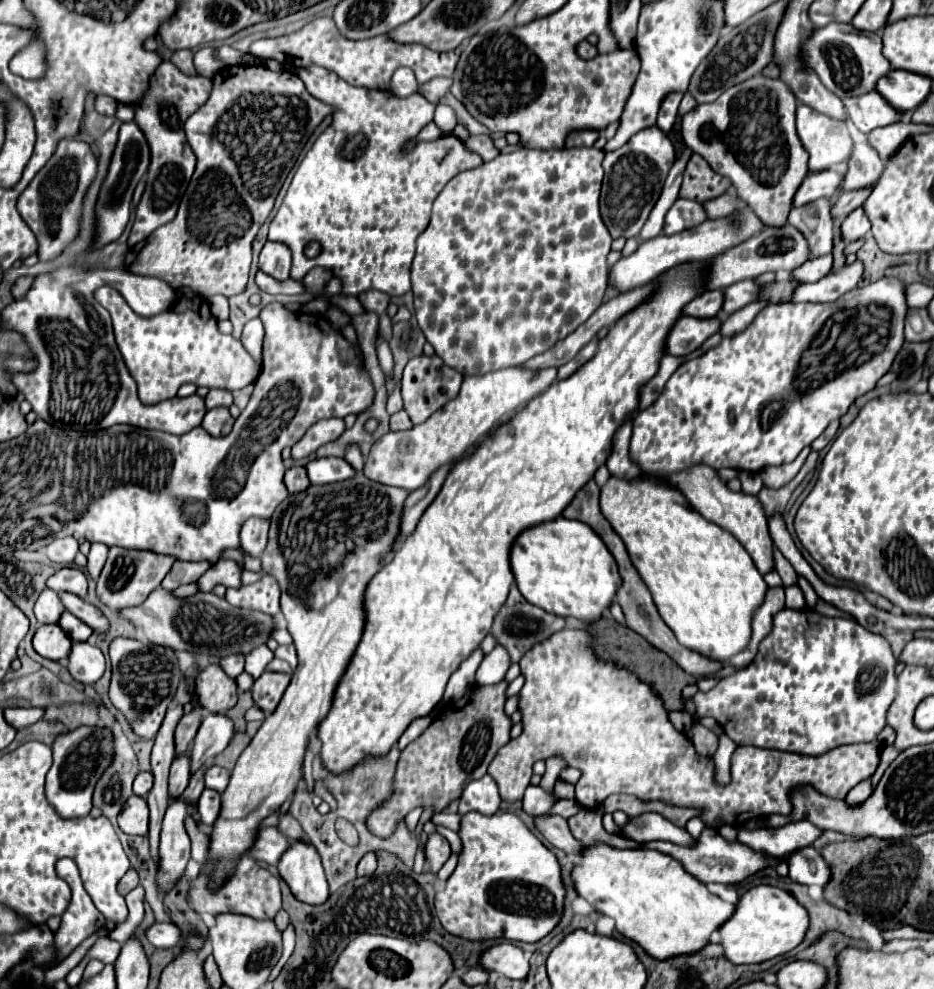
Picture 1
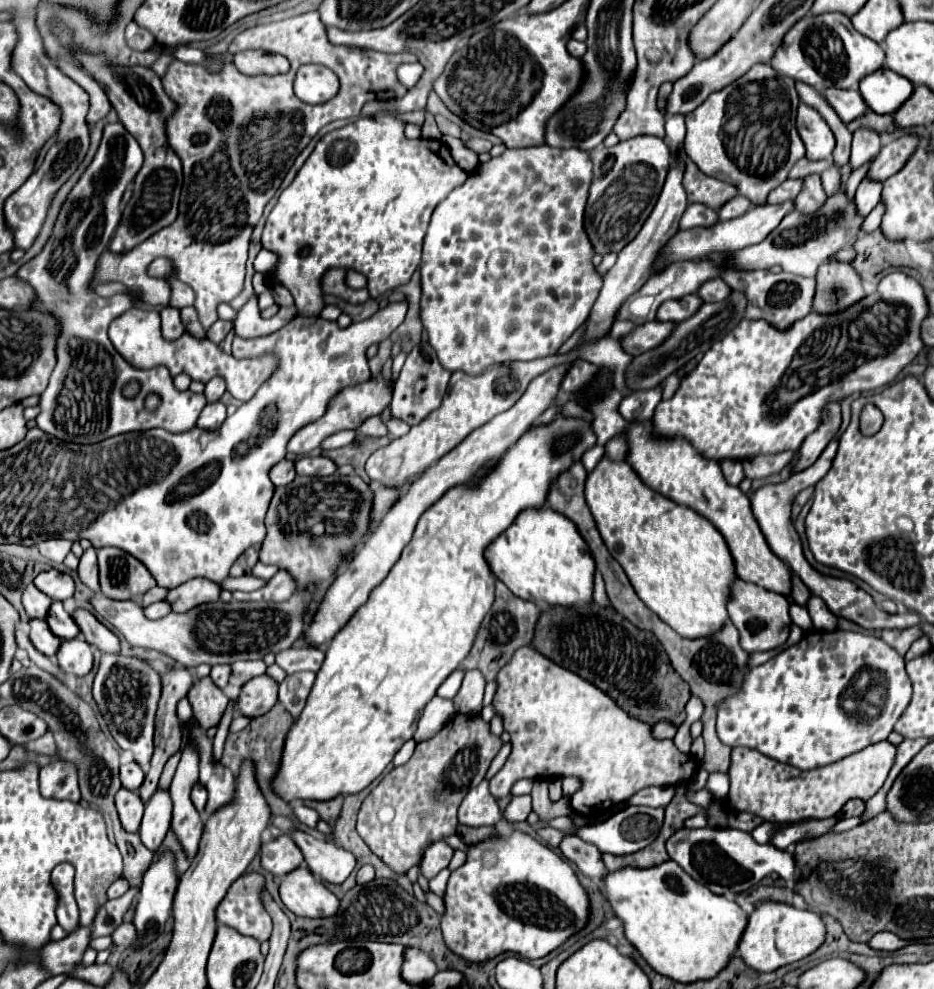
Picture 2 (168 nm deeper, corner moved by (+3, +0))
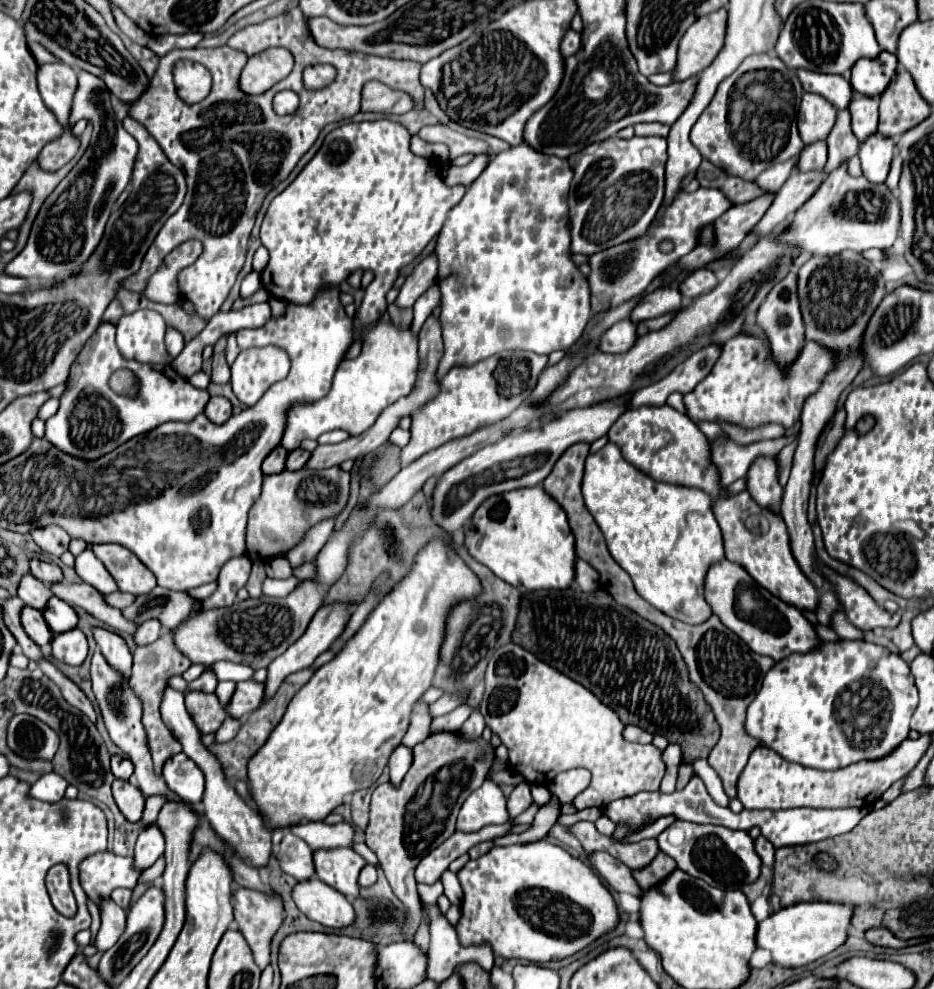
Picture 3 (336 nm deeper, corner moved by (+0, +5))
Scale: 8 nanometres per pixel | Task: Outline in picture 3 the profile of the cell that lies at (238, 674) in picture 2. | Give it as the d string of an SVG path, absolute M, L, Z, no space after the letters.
M216 662L212 670L216 672L218 680L240 682L240 680L250 680L254 676L254 668L246 664L236 664L236 662Z

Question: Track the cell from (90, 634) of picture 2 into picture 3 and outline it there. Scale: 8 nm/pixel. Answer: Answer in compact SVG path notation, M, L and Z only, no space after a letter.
M92 628L94 640L100 646L104 658L122 674L130 672L132 668L132 652L126 646L126 640L122 636L118 636L116 632L104 630L104 628Z

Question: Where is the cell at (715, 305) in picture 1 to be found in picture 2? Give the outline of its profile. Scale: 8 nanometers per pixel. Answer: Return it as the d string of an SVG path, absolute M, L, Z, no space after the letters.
M693 293L689 297L681 297L681 301L665 301L665 305L661 305L661 309L657 309L657 321L685 321L689 319L699 307L701 307L701 299Z

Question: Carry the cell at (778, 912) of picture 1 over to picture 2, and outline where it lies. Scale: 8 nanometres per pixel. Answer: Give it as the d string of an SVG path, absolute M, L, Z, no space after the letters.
M763 901L749 917L747 929L739 943L739 957L753 969L771 973L783 965L795 963L817 951L825 943L825 923L809 909L797 909L787 903Z

